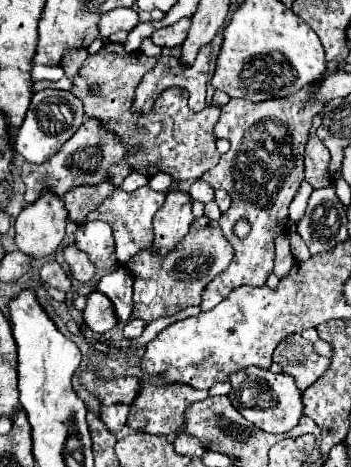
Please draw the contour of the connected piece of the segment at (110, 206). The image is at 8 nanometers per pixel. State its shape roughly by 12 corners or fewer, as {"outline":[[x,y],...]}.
{"outline":[[118,190],[86,220],[112,226],[124,264],[152,246],[166,194]]}

